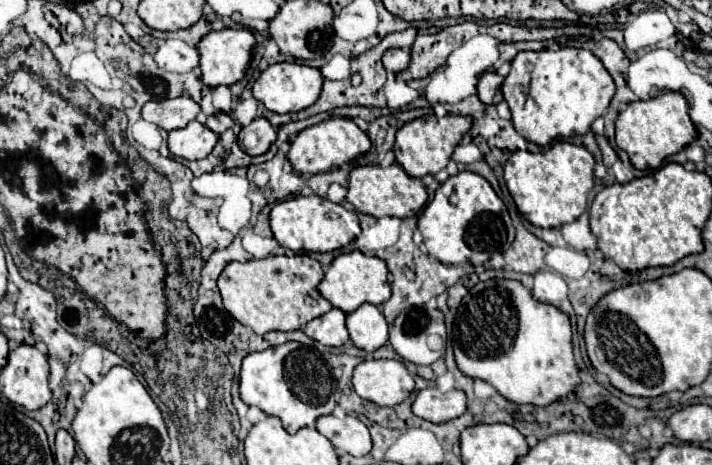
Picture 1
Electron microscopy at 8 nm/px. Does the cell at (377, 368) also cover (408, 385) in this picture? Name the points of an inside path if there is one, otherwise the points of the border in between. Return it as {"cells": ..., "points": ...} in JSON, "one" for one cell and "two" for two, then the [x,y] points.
{"cells":"one","points":[[405,377]]}

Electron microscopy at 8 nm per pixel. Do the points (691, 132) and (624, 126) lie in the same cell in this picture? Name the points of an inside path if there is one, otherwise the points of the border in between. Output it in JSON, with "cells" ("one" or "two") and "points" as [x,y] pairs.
{"cells":"one","points":[[663,125]]}

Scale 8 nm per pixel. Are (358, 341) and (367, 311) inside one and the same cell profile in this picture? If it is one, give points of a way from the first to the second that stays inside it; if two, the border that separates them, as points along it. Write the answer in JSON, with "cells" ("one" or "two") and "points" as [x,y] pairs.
{"cells":"one","points":[[364,338]]}

